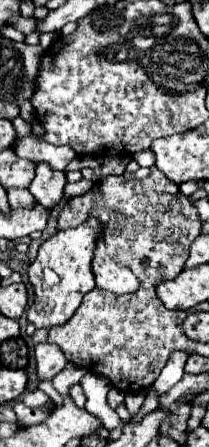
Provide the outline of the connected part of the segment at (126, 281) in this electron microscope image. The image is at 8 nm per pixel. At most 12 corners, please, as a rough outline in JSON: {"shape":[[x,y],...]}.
{"shape":[[103,238],[93,254],[97,288],[133,294],[135,274],[105,252]]}

